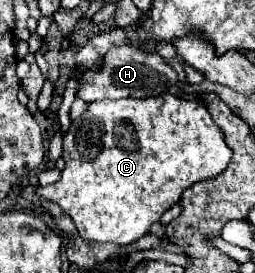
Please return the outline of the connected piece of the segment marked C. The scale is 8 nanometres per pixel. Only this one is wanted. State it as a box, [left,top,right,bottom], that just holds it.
[37,94,231,244]

